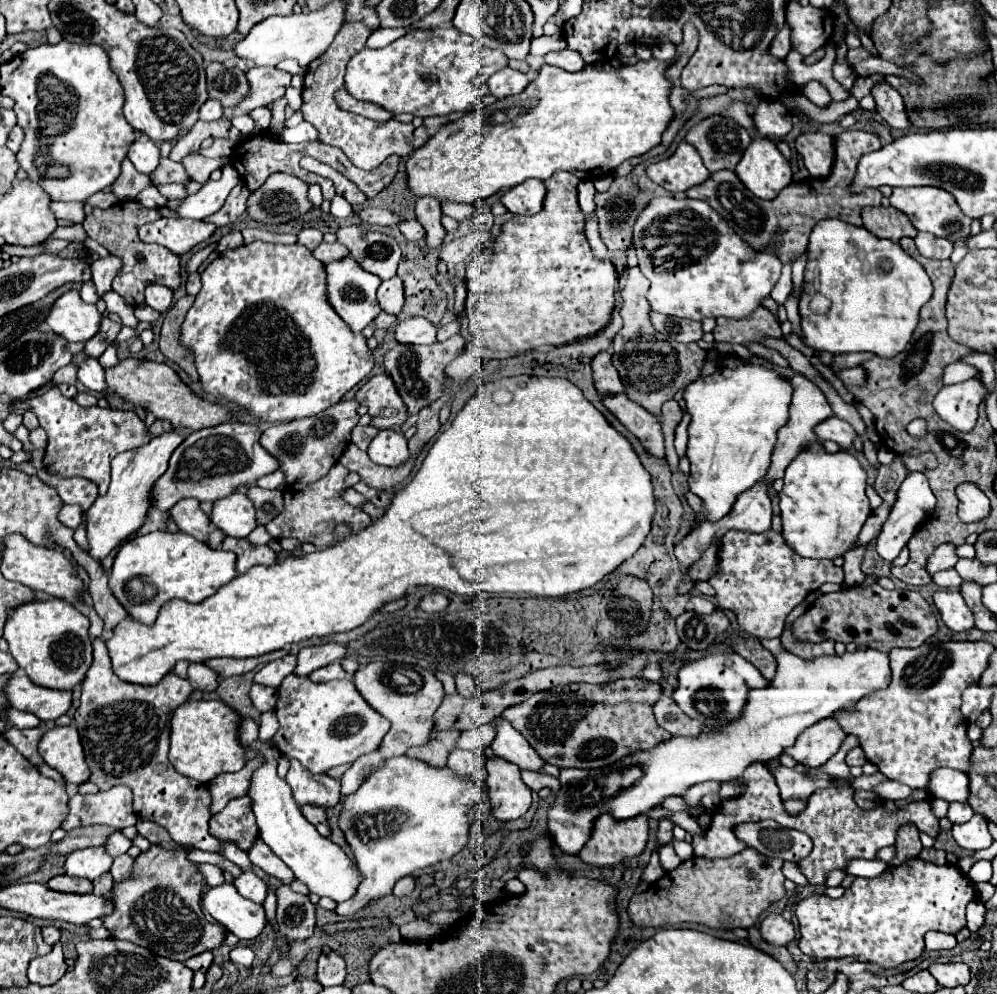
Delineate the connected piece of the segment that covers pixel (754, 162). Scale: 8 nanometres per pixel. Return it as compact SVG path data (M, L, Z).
M766 137L752 139L736 167L736 175L760 199L772 199L792 183L790 161Z

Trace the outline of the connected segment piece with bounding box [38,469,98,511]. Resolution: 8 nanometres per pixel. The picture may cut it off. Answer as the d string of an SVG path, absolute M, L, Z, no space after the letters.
M40 469L38 477L42 481L46 481L48 485L56 487L56 491L60 493L64 503L76 503L82 507L82 511L86 511L94 499L98 497L98 489L92 481L82 479L82 477L70 477L70 479L62 479L62 477L52 477L48 471Z

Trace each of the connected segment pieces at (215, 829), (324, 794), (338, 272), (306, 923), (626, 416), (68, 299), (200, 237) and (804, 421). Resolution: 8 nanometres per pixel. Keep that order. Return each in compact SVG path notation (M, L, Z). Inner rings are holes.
M236 797L234 801L228 801L228 805L220 813L212 815L210 817L210 835L220 839L220 841L234 841L244 851L250 849L252 841L258 835L258 827L256 827L256 821L254 821L250 799L248 797Z
M288 759L290 769L286 775L286 783L292 789L292 795L298 805L320 805L320 807L332 807L340 799L340 783L328 775L312 775L308 769L304 769L296 759Z
M346 257L346 259L326 265L326 273L328 273L328 301L330 301L330 305L354 333L360 333L382 311L378 305L378 299L376 299L376 291L382 283L380 277L360 269L360 265L352 257Z
M282 885L276 891L276 897L278 897L276 921L280 933L294 941L308 939L316 927L314 905L310 903L310 899L306 895L294 893L288 885Z
M626 393L602 395L602 403L644 443L644 447L652 455L664 457L664 439L662 439L660 421L656 415L652 415L644 407L636 405L632 399L628 399Z
M70 289L54 301L52 311L48 311L46 325L66 341L84 343L98 331L100 319L102 315L98 313L96 305L84 303L80 293Z
M160 217L154 223L142 225L138 235L144 243L158 243L176 255L190 251L194 245L206 241L214 233L216 225L206 221L182 219L182 217Z
M796 373L792 379L790 379L792 387L794 387L794 395L792 395L792 403L790 403L790 415L788 415L788 421L786 425L778 431L778 443L774 447L774 453L772 453L772 463L770 463L770 469L766 473L766 481L774 481L774 479L782 479L784 477L784 469L788 467L788 463L804 449L808 449L808 445L812 445L814 441L818 441L816 433L814 433L814 427L832 417L834 411L830 407L830 403L826 400L826 397L812 381L808 381L804 375Z

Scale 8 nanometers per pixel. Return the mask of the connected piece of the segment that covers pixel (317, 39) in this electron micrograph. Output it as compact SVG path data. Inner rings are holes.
M334 1L320 11L288 15L288 17L278 15L266 17L264 21L256 23L242 41L234 43L232 51L238 59L252 61L256 67L274 67L282 59L296 59L300 61L302 67L306 67L310 61L314 61L328 49L342 23L344 23L344 3L340 1Z

